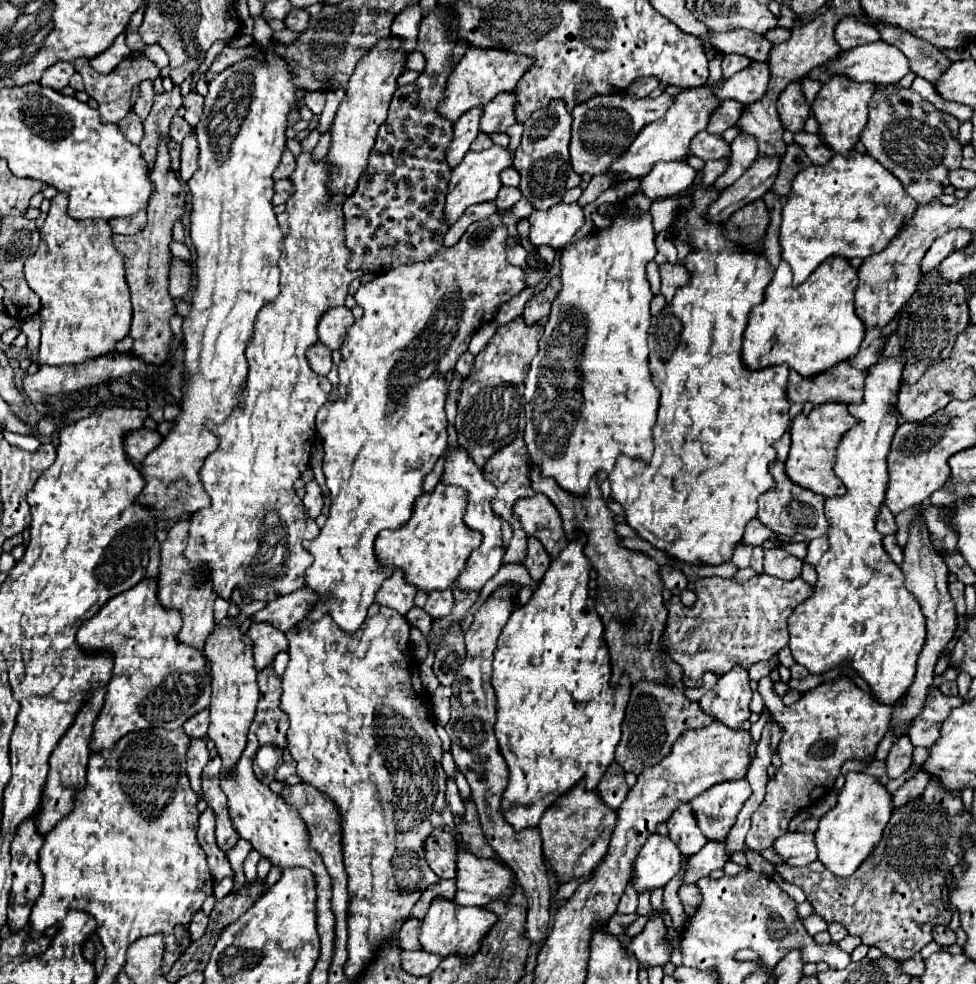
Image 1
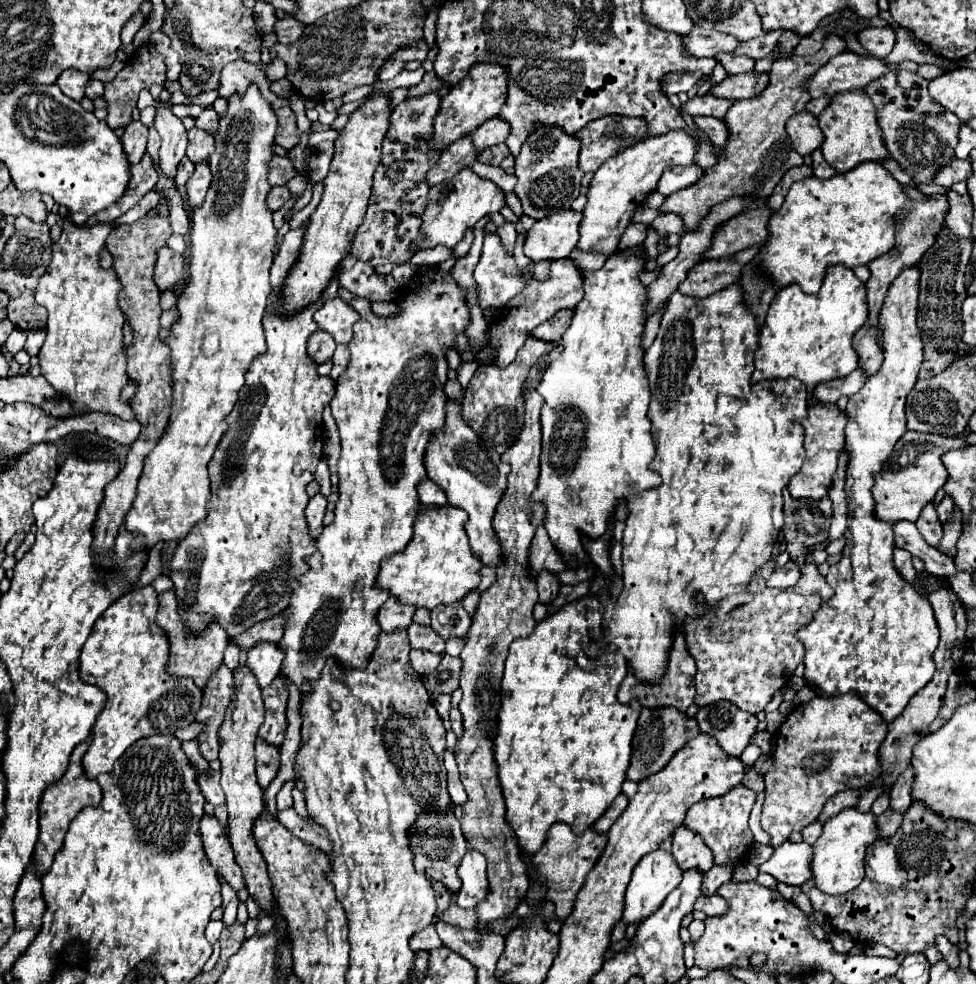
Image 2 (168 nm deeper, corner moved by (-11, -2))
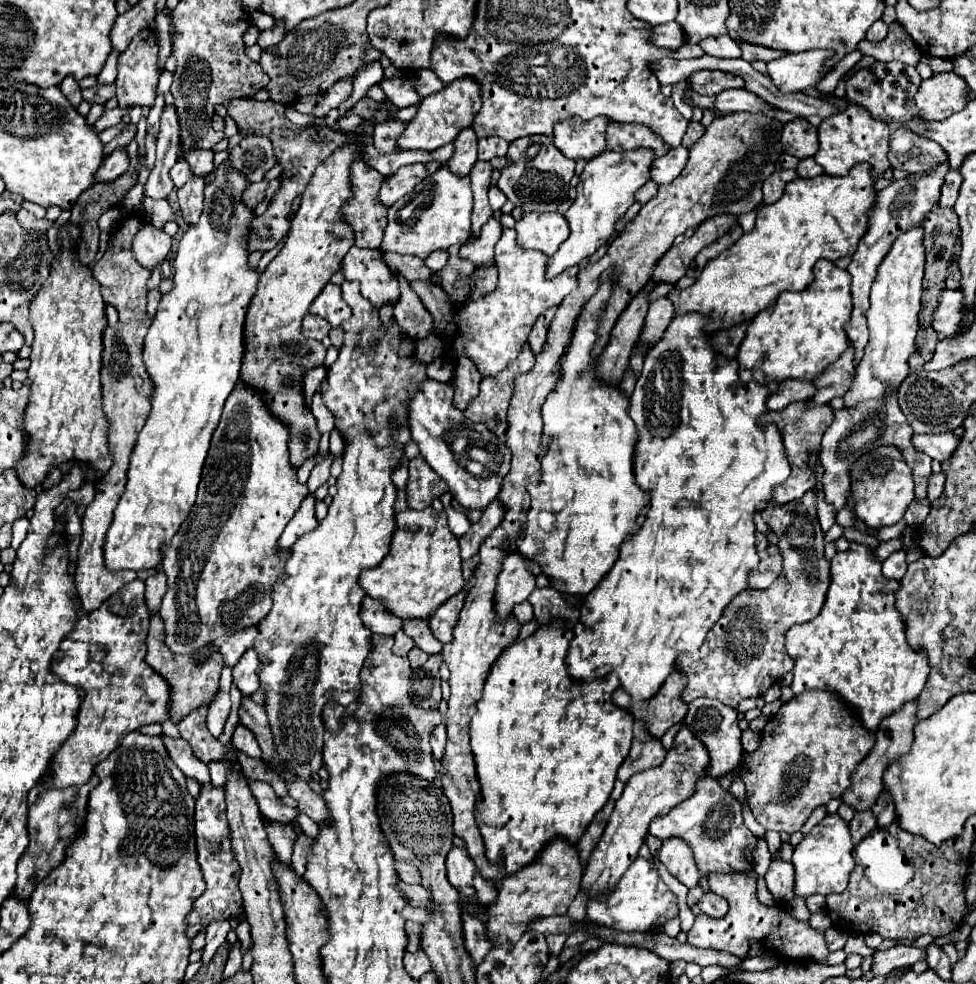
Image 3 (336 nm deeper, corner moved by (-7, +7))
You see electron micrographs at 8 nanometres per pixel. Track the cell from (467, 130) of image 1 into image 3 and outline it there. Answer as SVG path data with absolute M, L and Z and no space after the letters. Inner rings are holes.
M414 163L414 165L400 167L390 179L386 179L382 183L382 191L380 191L382 203L386 203L390 207L400 197L410 193L418 183L422 183L422 179L426 179L426 175L428 175L428 169L426 169L424 163Z

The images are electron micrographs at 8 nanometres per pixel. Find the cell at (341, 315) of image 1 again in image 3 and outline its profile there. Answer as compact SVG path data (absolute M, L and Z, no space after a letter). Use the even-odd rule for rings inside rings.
M328 283L322 293L312 301L310 305L310 313L326 319L332 327L340 327L342 321L352 317L352 309L344 303L342 295L340 295L340 287Z

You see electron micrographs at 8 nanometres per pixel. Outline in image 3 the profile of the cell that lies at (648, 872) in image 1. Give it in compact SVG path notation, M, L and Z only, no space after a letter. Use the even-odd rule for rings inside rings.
M636 857L636 861L628 867L628 871L618 881L616 889L606 895L588 901L586 917L592 923L602 927L610 927L616 931L650 931L652 927L672 919L678 915L678 905L674 893L664 885L654 865L654 857Z

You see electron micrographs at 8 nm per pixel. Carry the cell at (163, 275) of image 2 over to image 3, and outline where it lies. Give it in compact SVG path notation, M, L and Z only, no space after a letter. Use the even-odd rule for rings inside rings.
M146 223L146 227L142 227L142 231L138 231L138 235L134 237L132 251L134 251L136 261L142 267L152 271L166 259L166 255L170 253L170 245L172 245L170 235L166 235L162 229L156 229L154 225Z

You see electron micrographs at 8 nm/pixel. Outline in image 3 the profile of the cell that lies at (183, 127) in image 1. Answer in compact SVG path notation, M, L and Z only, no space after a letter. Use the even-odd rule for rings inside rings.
M192 147L184 159L190 163L194 175L208 175L214 169L214 151L212 149Z

